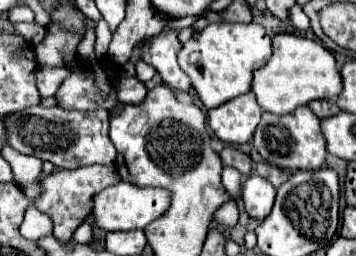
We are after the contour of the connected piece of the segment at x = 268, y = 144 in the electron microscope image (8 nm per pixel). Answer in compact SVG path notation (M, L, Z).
M298 106L286 116L264 112L254 134L254 148L266 162L280 166L282 170L316 170L322 168L326 160L326 140L320 132L320 120L308 106Z

